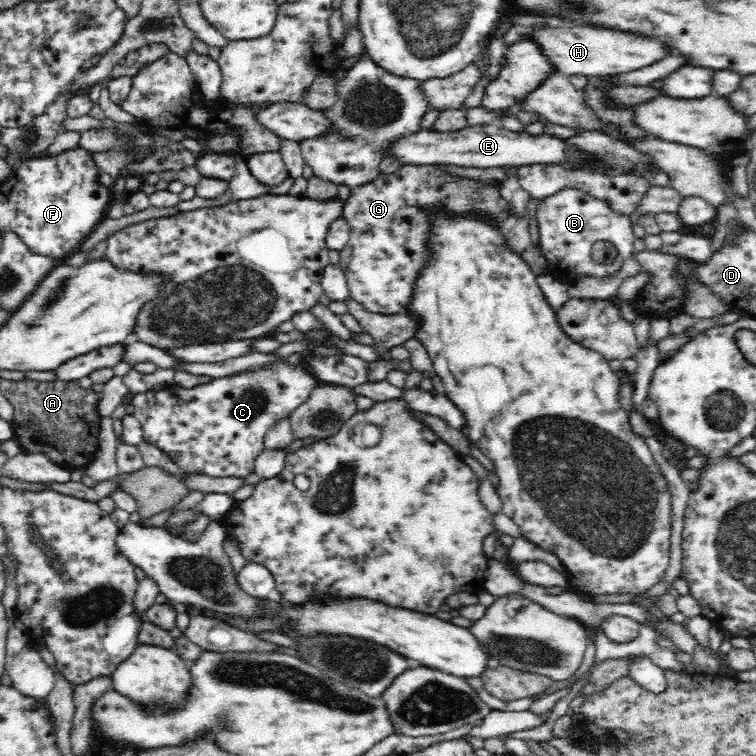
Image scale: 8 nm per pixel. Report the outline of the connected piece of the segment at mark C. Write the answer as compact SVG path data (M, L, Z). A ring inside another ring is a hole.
M286 358L271 367L262 367L241 372L226 378L212 379L209 384L194 388L171 386L157 391L135 394L130 402L130 413L140 421L143 437L147 443L157 446L185 472L210 476L212 478L243 478L255 472L256 457L265 449L268 430L282 418L290 416L300 404L304 404L312 390L321 382L304 364L292 366Z

